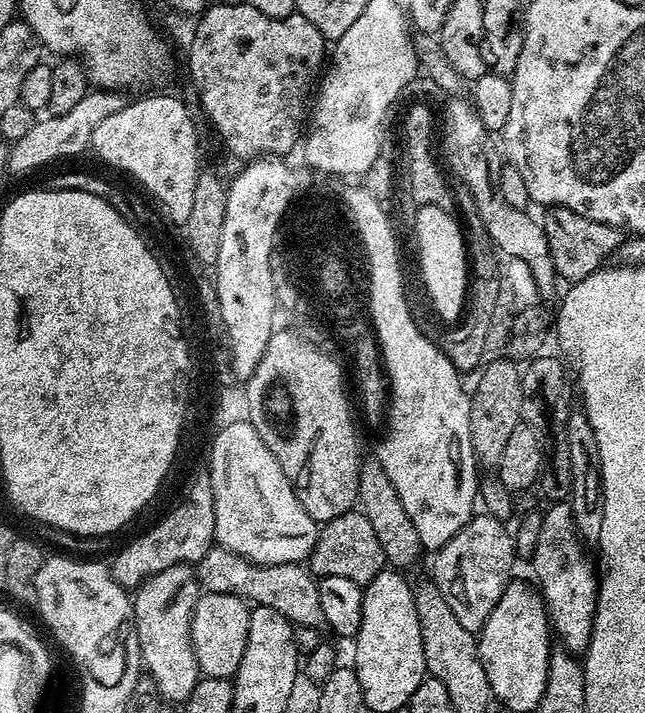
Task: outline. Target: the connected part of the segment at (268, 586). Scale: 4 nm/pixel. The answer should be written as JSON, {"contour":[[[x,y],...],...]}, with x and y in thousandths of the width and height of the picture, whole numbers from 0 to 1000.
{"contour":[[[332,766],[312,783],[307,792],[307,818],[316,830],[336,830],[369,836],[380,844],[406,853],[431,856],[456,878],[484,879],[495,882],[502,875],[499,844],[493,844],[493,813],[470,790],[462,791],[395,791],[391,785],[375,783],[357,771]]]}

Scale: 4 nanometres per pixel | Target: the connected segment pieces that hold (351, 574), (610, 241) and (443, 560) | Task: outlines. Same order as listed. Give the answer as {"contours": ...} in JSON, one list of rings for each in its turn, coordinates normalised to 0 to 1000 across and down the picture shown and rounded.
{"contours":[[[[538,718],[507,731],[496,741],[496,753],[490,757],[481,781],[481,797],[491,809],[543,811],[543,816],[560,822],[569,822],[581,808],[597,801],[598,787],[592,764],[580,750],[580,738],[574,738],[563,718]]],[[[850,289],[842,297],[840,313],[847,339],[853,345],[853,362],[870,394],[907,393],[915,384],[930,380],[944,369],[971,335],[963,321],[946,317],[940,311],[921,311],[902,300],[890,300],[890,295],[882,292]]],[[[755,721],[733,722],[698,760],[674,770],[667,812],[685,827],[685,839],[698,849],[698,857],[722,884],[743,888],[750,879],[760,856],[772,850],[772,839],[784,827],[788,815],[795,812],[794,795],[803,791],[795,748],[780,729],[767,729]]]]}

